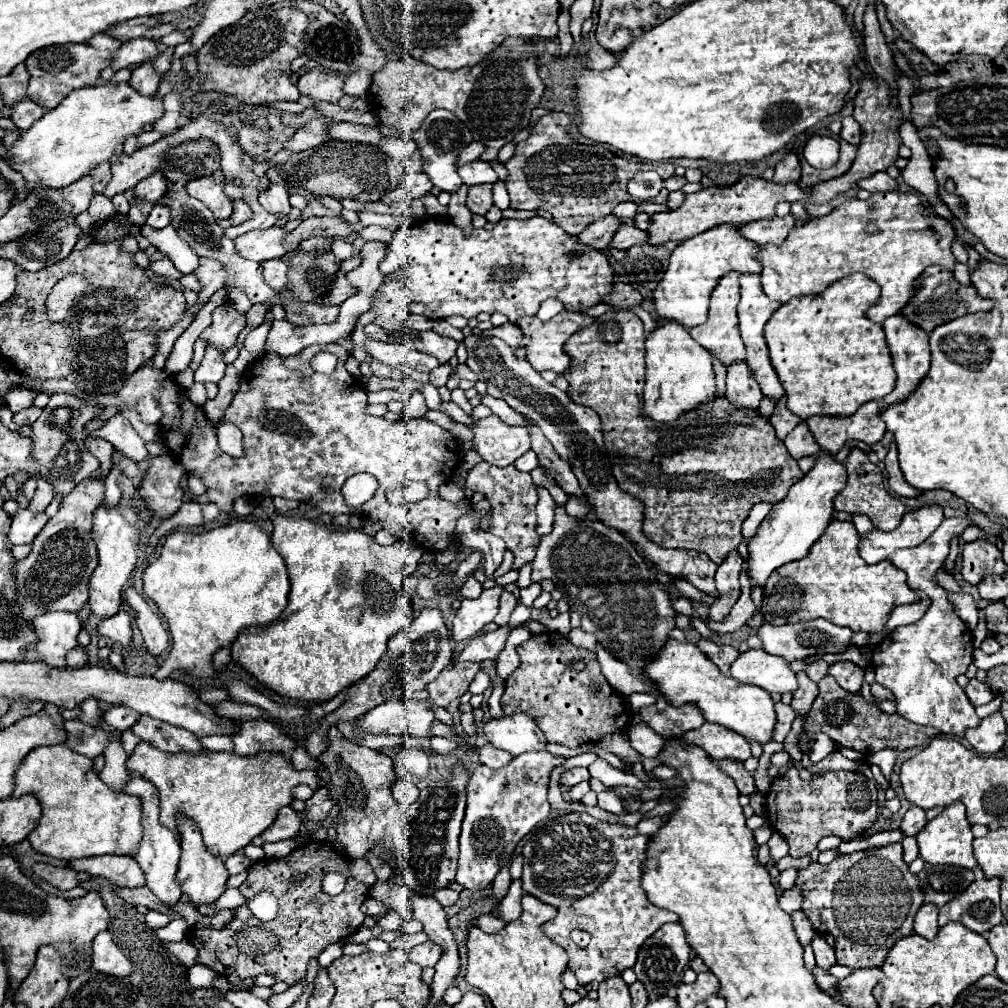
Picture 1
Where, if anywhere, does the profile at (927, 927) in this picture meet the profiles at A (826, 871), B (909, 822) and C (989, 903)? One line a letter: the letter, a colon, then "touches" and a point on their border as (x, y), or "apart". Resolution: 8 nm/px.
A: touches (914, 917)
B: apart
C: touches (937, 917)

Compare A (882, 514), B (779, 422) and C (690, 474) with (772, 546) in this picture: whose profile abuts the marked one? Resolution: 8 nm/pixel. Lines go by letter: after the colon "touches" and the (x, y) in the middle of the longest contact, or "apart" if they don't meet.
A: touches (844, 486)
B: apart
C: touches (788, 490)

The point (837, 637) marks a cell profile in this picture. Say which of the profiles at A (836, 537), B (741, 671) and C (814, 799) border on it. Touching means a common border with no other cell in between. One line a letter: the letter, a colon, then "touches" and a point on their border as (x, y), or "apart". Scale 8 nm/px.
A: touches (811, 619)
B: touches (775, 654)
C: apart

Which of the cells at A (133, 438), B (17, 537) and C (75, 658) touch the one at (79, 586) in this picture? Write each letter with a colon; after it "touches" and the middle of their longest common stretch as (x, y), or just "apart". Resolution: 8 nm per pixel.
A: touches (106, 441)
B: touches (41, 531)
C: apart

